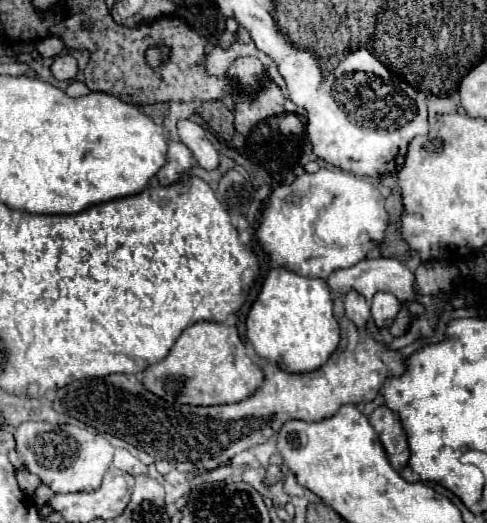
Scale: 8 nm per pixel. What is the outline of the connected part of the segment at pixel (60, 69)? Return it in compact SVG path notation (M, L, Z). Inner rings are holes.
M60 54L60 56L56 56L50 70L56 80L74 80L74 76L78 72L78 62L70 54Z

